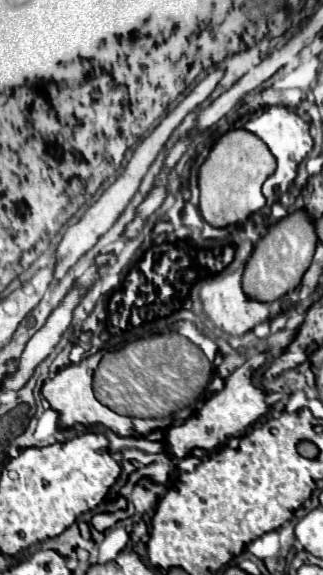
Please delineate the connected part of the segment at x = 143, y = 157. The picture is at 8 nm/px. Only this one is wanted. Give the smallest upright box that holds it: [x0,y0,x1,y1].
[56,69,224,279]

